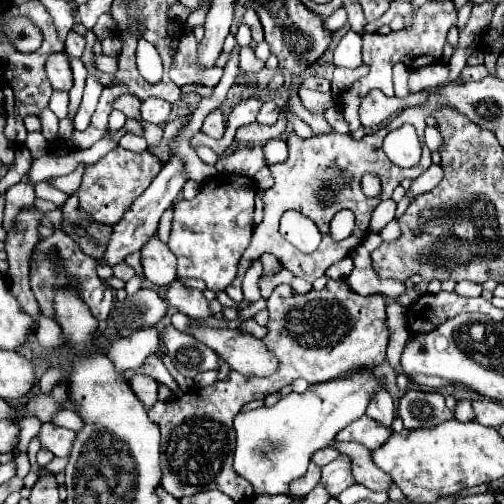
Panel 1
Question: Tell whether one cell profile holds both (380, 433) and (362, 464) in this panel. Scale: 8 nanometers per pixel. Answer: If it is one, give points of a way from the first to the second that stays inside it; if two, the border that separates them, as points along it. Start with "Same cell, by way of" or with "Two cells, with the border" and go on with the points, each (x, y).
Two cells, with the border (335, 440), (340, 442), (361, 443), (361, 445), (364, 445), (365, 447), (367, 447), (367, 449), (372, 450)

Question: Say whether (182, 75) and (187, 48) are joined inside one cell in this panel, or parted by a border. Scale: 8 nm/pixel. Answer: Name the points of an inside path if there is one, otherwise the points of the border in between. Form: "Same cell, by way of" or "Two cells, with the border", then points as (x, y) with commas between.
Same cell, by way of (185, 62)

